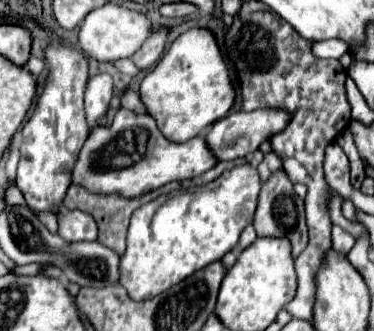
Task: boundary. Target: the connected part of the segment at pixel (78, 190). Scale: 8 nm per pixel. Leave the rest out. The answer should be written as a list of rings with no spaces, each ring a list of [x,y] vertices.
[[[72,184],[64,198],[64,206],[92,214],[94,220],[98,222],[98,230],[100,230],[98,242],[110,250],[116,250],[118,256],[122,256],[126,250],[128,220],[130,220],[132,212],[138,206],[150,202],[152,196],[156,196],[156,194],[150,192],[140,198],[132,198],[132,200],[116,196],[116,194],[100,196],[100,194],[84,190],[82,184]]]

